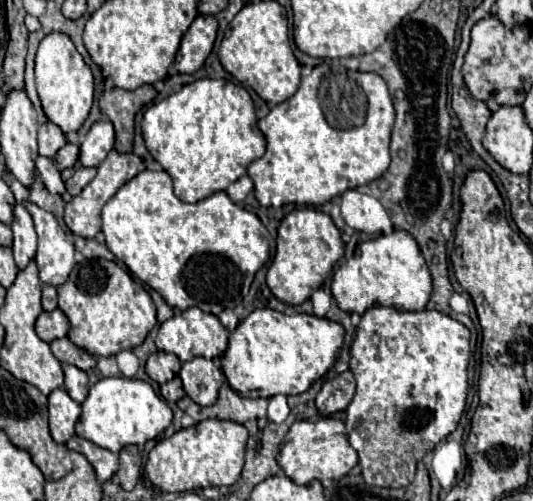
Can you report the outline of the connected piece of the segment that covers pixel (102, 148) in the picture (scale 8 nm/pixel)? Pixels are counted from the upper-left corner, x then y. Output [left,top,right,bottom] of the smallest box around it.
[80,120,114,166]

